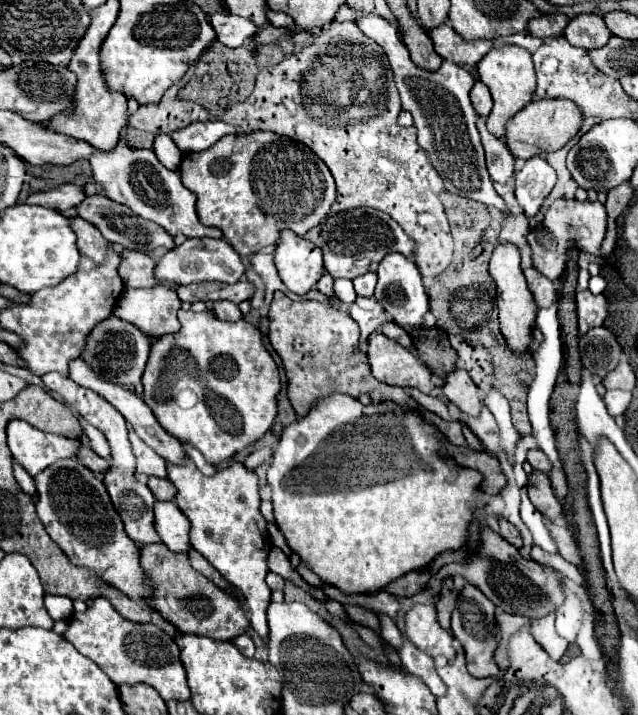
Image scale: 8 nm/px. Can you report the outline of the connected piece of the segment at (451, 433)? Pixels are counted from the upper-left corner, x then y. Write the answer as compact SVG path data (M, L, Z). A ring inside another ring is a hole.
M424 411L424 413L426 413L426 417L432 419L432 421L436 423L436 427L450 439L450 443L454 443L454 445L466 445L466 439L464 439L464 435L462 435L462 425L460 425L458 421L444 421L444 419L440 419L440 417L434 415L434 413L428 413L428 411Z

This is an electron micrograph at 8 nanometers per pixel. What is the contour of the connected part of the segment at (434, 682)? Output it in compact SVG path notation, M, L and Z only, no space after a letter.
M404 641L402 649L400 649L400 659L402 659L402 665L404 665L412 675L416 675L416 677L432 691L432 695L434 695L436 699L446 695L446 685L444 685L444 681L438 677L432 657L428 657L428 655L422 653L420 649L416 649L410 641Z

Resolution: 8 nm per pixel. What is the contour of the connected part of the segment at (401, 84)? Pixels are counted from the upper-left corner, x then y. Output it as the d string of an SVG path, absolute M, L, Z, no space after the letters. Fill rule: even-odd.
M356 13L356 25L362 29L366 37L374 39L384 49L390 61L390 69L394 73L396 87L400 91L402 109L414 115L418 145L428 153L430 163L442 177L446 191L456 197L486 203L488 207L496 207L502 213L510 213L504 199L494 191L494 185L486 171L484 147L476 127L478 113L474 111L470 101L470 89L474 87L472 75L464 67L458 67L450 61L442 61L440 69L436 71L416 67L410 59L408 47L400 39L398 29L374 13Z

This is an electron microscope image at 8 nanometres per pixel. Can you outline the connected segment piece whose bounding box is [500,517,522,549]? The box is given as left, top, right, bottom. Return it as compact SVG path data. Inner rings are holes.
M500 517L500 535L502 535L506 541L510 541L516 549L520 549L520 547L522 547L520 531L518 531L512 523L508 523L506 519L502 519L502 517Z

